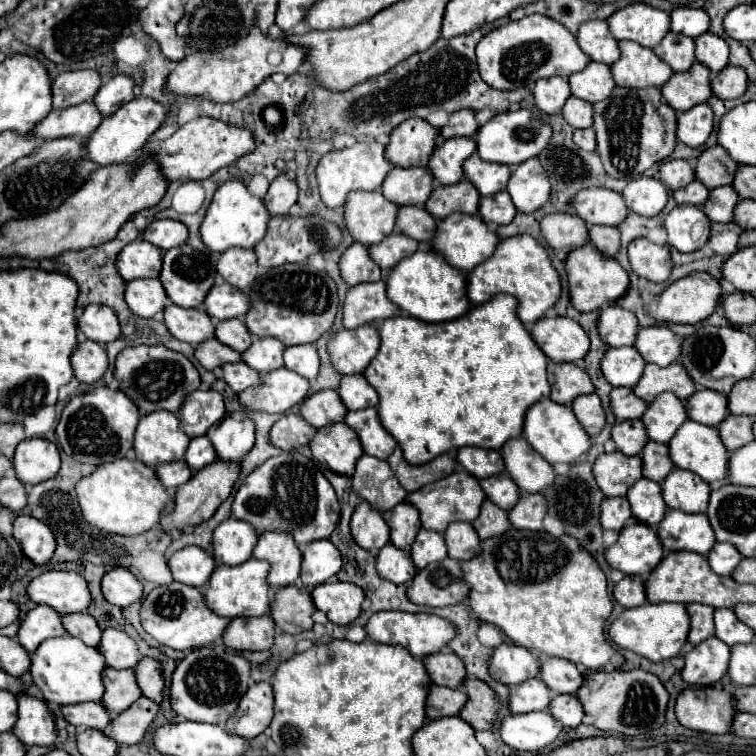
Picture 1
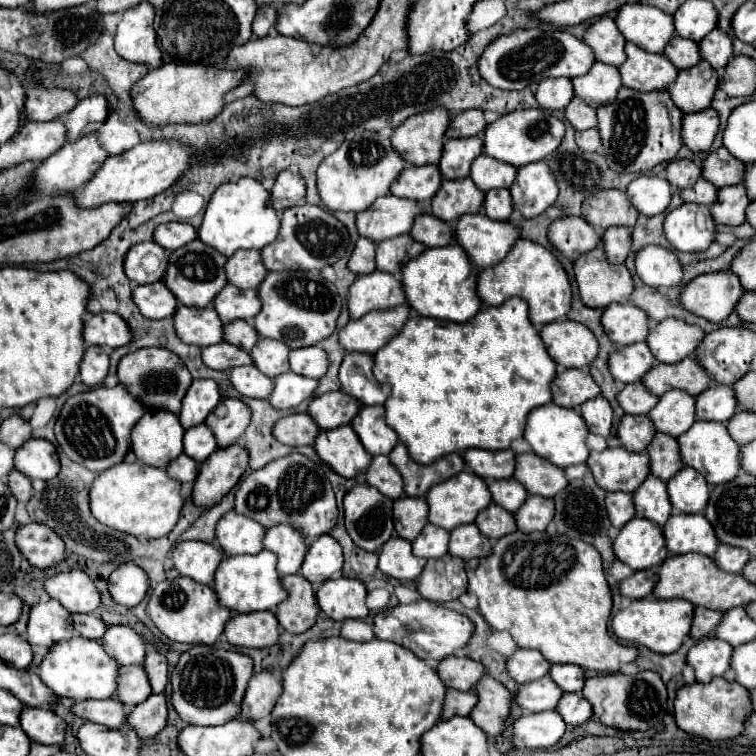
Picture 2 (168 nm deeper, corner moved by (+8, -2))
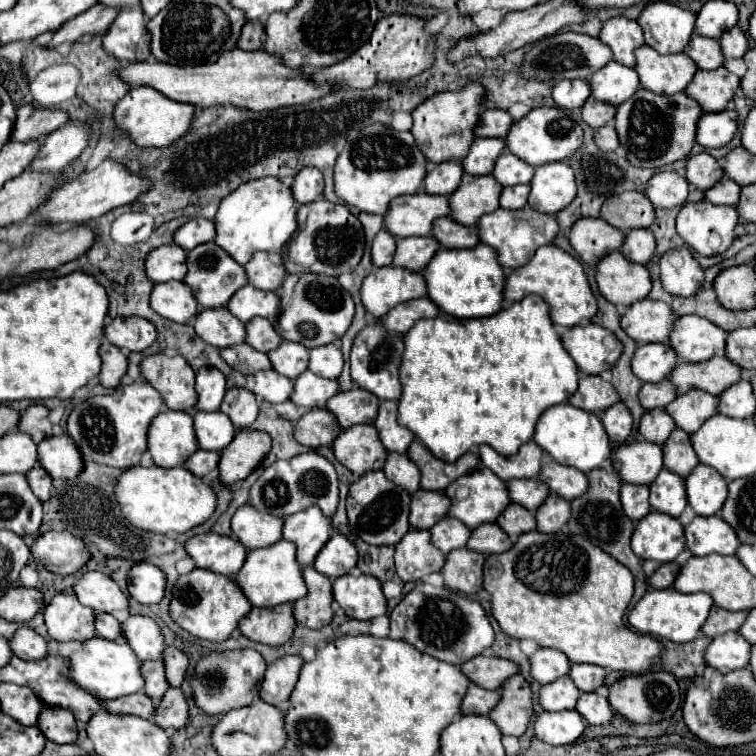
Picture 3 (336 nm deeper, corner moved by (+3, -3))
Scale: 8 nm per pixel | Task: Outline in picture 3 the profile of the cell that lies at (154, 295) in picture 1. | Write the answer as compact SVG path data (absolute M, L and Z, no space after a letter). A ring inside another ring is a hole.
M182 281L156 283L150 293L150 307L164 319L186 323L198 313L198 303Z

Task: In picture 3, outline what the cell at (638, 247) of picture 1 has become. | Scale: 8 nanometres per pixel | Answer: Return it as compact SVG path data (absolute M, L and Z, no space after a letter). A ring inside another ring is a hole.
M686 247L666 251L660 257L658 265L660 265L662 287L670 295L690 297L700 289L702 279L704 279L704 271Z

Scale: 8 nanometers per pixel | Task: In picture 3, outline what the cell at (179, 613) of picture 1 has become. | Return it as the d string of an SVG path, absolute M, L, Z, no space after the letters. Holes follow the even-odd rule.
M194 569L188 575L180 575L176 585L172 587L170 601L170 617L176 625L198 639L206 641L226 641L230 633L238 627L238 621L252 609L242 597L240 589L234 585L230 577L222 577L204 569Z

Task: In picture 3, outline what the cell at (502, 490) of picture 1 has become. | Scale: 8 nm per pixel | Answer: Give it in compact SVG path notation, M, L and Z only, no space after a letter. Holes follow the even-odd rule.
M514 479L514 481L508 481L506 485L508 485L510 501L522 505L528 511L538 509L538 505L542 505L542 501L550 493L546 483L538 479Z

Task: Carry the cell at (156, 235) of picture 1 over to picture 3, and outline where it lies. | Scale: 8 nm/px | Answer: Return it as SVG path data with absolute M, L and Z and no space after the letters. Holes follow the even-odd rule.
M190 219L174 233L174 243L180 245L184 251L194 249L200 243L208 243L214 239L214 221L208 219Z

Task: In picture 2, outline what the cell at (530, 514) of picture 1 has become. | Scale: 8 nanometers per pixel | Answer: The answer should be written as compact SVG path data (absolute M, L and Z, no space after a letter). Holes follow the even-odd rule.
M529 496L525 504L515 512L515 522L521 532L545 532L553 516L555 516L553 498Z

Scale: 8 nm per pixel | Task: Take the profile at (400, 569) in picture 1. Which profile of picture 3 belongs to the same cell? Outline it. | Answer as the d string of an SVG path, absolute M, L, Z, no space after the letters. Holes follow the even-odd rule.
M410 529L398 543L396 543L396 573L398 577L408 581L418 581L424 575L438 573L444 565L444 553L430 545L430 533Z

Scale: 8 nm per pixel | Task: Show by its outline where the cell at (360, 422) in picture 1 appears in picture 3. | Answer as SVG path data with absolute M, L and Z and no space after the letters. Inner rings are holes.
M382 401L380 409L378 409L378 417L374 421L374 427L378 429L380 441L388 451L406 453L414 435L406 427L398 425L396 411L398 411L398 401Z

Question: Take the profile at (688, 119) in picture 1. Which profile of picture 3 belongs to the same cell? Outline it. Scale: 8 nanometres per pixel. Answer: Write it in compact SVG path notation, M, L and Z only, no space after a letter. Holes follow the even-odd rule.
M732 107L720 113L702 113L696 129L696 143L706 149L724 147L736 133L736 111Z

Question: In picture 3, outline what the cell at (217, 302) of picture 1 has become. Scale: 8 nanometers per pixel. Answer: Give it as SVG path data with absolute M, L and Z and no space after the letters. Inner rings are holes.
M244 285L230 297L226 309L242 323L246 323L252 317L272 317L272 315L240 315L240 313L276 313L278 301L280 297L276 293L258 291L252 285Z

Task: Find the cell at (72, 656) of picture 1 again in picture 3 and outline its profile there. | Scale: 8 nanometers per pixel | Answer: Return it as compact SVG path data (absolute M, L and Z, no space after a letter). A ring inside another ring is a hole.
M92 637L84 641L84 647L80 651L74 651L68 657L68 675L74 685L88 691L96 699L118 699L130 693L136 693L144 689L144 681L140 675L140 661L134 657L134 651L126 643L106 641L100 637Z

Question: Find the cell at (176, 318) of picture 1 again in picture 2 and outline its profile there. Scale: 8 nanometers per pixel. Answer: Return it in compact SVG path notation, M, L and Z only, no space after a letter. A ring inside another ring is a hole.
M181 304L173 320L177 336L187 344L205 348L223 340L223 322L211 304L205 308L187 308Z

